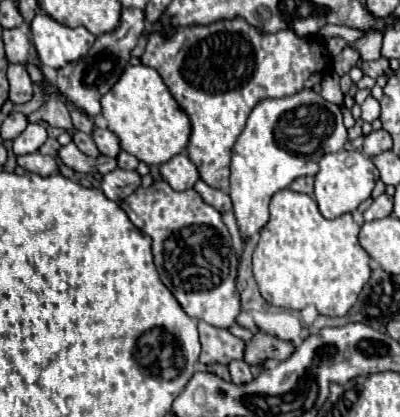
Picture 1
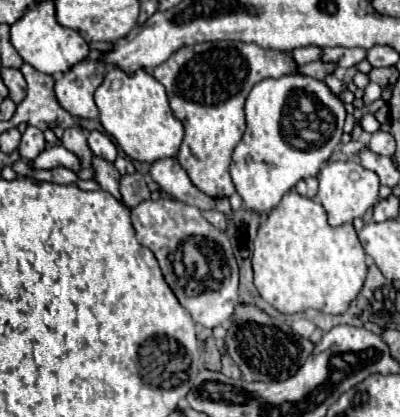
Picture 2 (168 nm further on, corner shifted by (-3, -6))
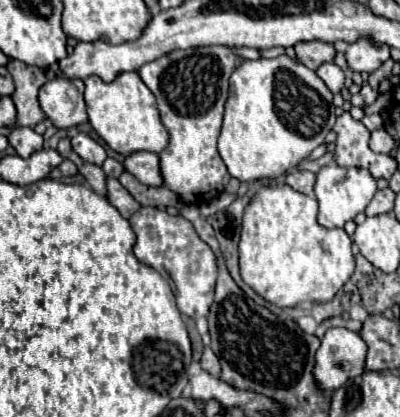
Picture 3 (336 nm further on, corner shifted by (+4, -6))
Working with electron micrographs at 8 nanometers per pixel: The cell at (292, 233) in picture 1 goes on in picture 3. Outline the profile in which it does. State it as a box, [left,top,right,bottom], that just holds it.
[239,184,355,308]

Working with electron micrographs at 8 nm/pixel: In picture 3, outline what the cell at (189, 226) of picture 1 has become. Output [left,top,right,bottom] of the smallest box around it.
[129,206,217,318]

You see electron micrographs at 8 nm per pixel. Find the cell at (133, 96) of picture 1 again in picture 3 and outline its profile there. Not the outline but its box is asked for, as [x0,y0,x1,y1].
[85,72,169,156]

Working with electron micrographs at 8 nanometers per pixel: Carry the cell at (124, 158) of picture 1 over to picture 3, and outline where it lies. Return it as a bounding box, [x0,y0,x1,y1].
[101,158,125,178]

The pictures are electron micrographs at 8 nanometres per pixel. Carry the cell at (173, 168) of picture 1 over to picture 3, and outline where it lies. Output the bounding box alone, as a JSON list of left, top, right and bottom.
[125,152,163,188]

